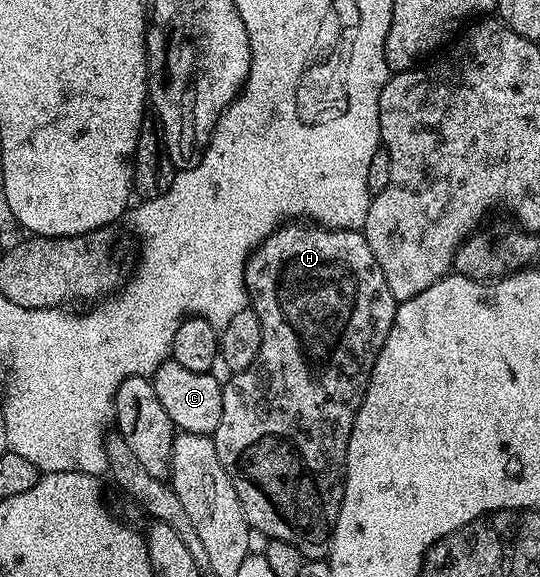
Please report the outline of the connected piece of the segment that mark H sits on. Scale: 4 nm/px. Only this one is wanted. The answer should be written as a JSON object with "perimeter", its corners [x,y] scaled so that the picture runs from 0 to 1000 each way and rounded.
{"perimeter":[[[533,383],[513,395],[489,421],[481,421],[457,449],[454,494],[463,537],[472,539],[476,556],[483,556],[483,605],[476,605],[476,619],[469,619],[469,633],[461,633],[461,640],[433,645],[426,660],[413,666],[409,730],[394,756],[402,792],[431,847],[439,847],[439,861],[446,868],[446,882],[454,882],[457,905],[478,925],[481,920],[494,927],[496,936],[531,939],[546,946],[570,971],[598,969],[607,960],[607,943],[613,939],[613,925],[635,867],[635,835],[643,825],[643,773],[650,745],[680,679],[680,662],[687,659],[691,633],[713,598],[713,584],[720,584],[735,522],[728,508],[720,508],[720,494],[713,494],[713,473],[706,473],[706,459],[698,459],[698,445],[691,445],[691,432],[683,432],[683,418],[670,399],[620,400],[613,393],[593,393],[574,383]]]}

